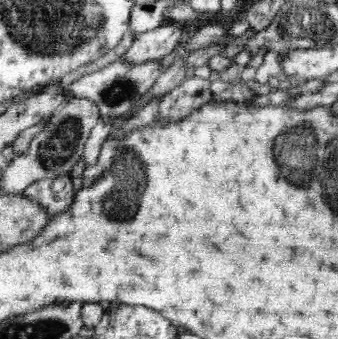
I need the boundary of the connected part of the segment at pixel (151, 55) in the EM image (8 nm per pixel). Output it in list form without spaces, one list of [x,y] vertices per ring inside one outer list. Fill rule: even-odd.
[[[165,22],[155,30],[140,35],[126,49],[121,56],[122,62],[128,68],[140,67],[151,62],[161,62],[179,43],[180,37],[185,33],[182,31],[182,23]]]

